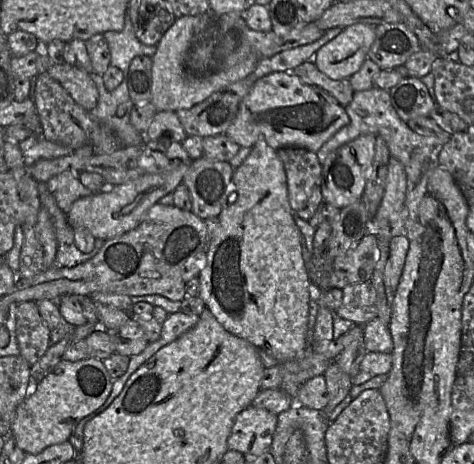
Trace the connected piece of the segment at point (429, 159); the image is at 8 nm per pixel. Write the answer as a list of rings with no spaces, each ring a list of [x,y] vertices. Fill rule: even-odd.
[[[373,87],[369,90],[355,91],[352,101],[345,107],[350,118],[348,125],[340,129],[316,153],[321,162],[329,153],[361,135],[381,136],[387,143],[390,155],[404,166],[407,178],[407,191],[412,191],[418,184],[428,164],[437,163],[440,146],[435,139],[417,134],[399,117],[392,106],[390,93],[387,90]]]

